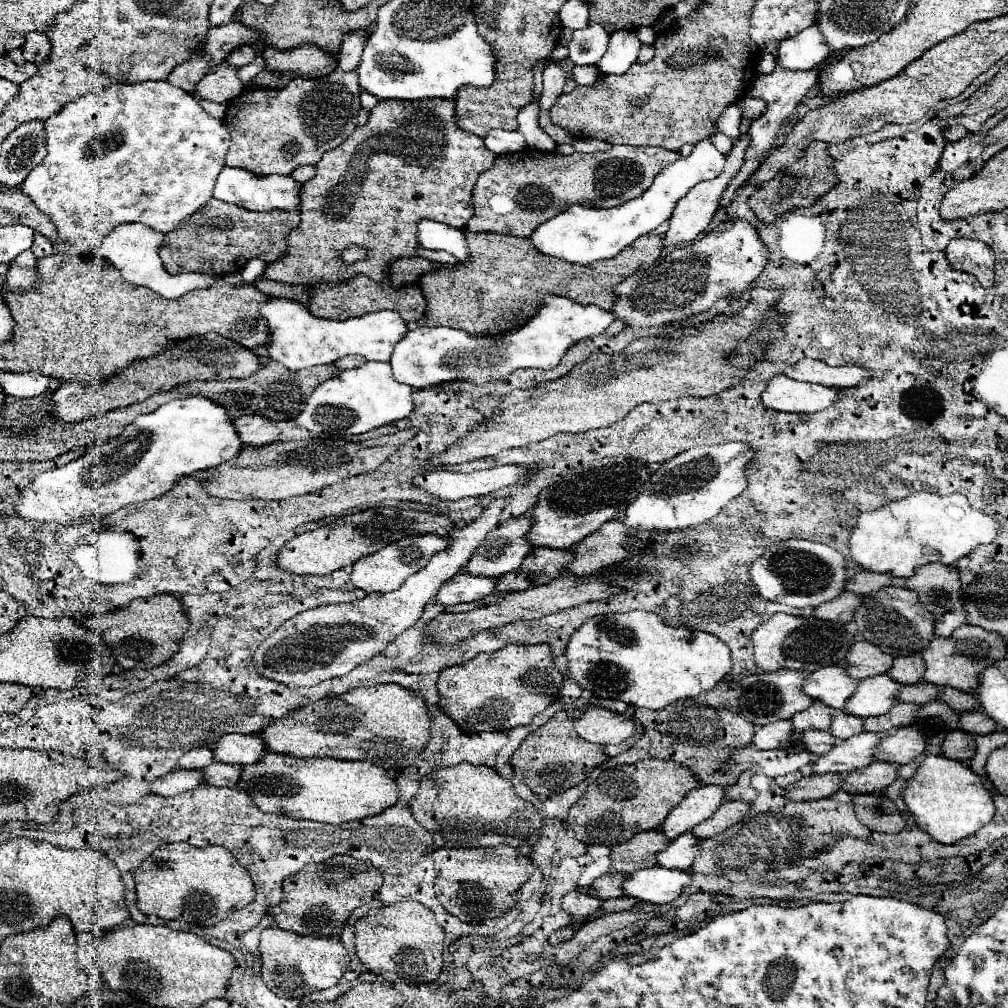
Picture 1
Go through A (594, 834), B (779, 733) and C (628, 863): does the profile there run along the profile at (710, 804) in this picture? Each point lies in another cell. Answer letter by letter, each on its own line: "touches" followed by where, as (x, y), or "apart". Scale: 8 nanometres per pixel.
A: touches (678, 804)
B: apart
C: touches (664, 834)

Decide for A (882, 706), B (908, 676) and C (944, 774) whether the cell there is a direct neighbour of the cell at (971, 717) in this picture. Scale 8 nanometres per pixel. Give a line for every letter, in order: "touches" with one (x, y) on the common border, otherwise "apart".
A: apart
B: apart
C: apart

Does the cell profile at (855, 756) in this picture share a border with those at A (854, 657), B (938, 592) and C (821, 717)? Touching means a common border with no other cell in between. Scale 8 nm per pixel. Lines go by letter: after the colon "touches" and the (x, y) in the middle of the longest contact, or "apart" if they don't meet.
A: apart
B: apart
C: apart

